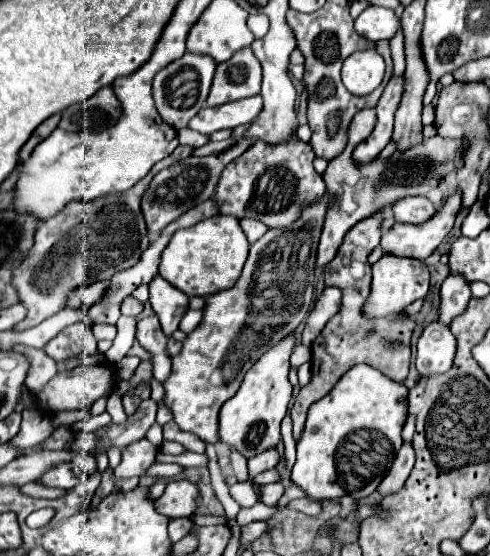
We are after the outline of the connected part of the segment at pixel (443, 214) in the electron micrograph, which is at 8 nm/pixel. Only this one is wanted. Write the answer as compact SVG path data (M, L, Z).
M454 192L448 196L446 204L442 208L438 208L434 218L430 218L426 224L396 222L382 236L380 248L384 250L384 254L424 260L436 250L436 246L452 230L458 210L460 210L460 196L458 196L458 192Z

